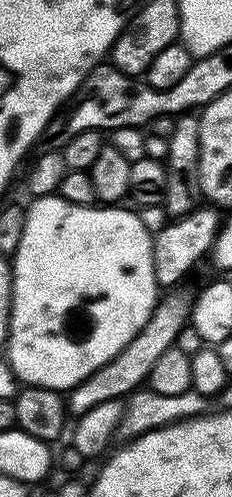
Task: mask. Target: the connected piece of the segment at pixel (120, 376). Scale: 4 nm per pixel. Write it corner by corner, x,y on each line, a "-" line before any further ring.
176,293
165,294
168,296
165,299
163,296
157,302
143,329
110,362
94,369
94,373
90,373
90,377
86,377
67,392
66,402
69,416
82,416
94,406
101,405
102,402
114,399
127,400
133,391
141,390
147,384
150,369
154,369
154,361
158,361
158,357
162,357
162,353
166,353
166,349
176,346
178,333
182,333
182,329
189,326
192,317
193,300
187,299
184,295
172,294

